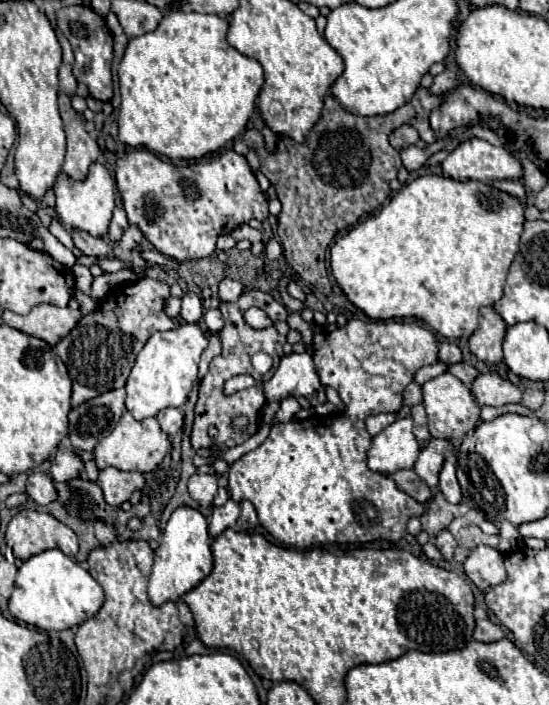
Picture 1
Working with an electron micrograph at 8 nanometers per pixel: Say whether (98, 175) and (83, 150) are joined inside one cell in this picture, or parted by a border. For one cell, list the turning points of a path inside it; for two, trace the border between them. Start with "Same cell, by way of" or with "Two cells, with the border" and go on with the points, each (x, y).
Two cells, with the border (61, 170), (64, 173), (66, 173), (68, 177), (71, 177), (76, 181), (83, 181), (88, 176), (90, 165), (99, 160)

